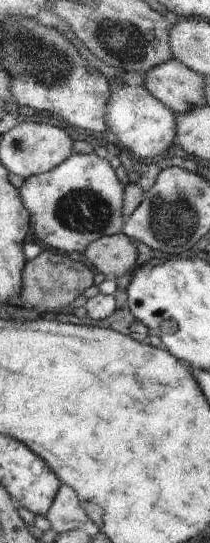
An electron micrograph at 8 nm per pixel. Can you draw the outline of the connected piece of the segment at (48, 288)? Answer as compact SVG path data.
M43 251L35 259L27 261L22 270L22 293L20 294L21 302L29 302L35 308L51 308L59 310L72 304L73 300L84 290L93 285L94 272L90 271L87 266L81 262L75 261L72 257L65 257L65 254Z

